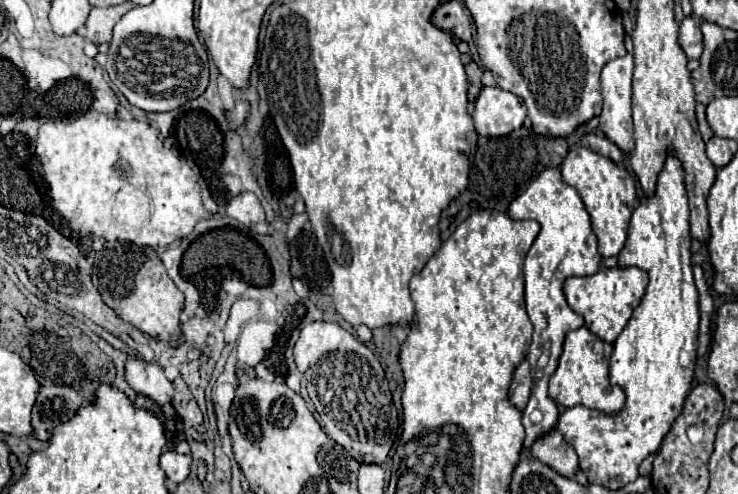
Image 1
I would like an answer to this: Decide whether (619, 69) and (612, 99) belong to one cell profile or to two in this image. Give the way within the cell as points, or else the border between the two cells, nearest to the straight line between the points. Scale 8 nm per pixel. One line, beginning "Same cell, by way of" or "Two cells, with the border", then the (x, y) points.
Same cell, by way of (610, 81)

